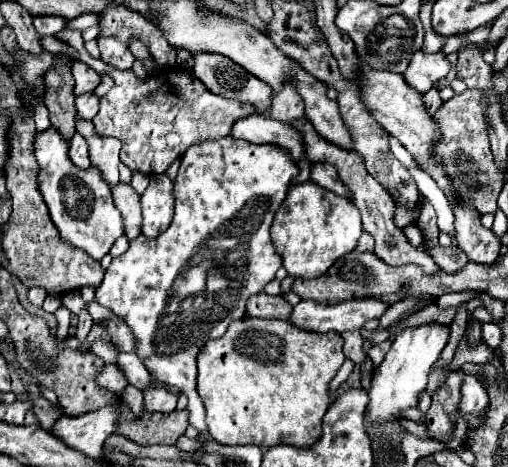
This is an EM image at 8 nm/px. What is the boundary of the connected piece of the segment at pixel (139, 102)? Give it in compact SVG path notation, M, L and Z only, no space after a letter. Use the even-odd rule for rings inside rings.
M63 30L57 38L77 50L77 60L89 64L99 74L109 74L115 86L101 98L97 116L91 120L99 136L115 136L123 142L121 162L133 172L163 174L171 162L187 152L189 146L203 140L215 140L227 136L231 124L247 114L255 114L253 106L243 106L237 100L227 100L211 94L201 80L195 78L191 68L167 66L161 68L157 76L147 76L147 80L137 80L131 70L117 70L103 64L99 58L91 58L83 48L81 32Z

